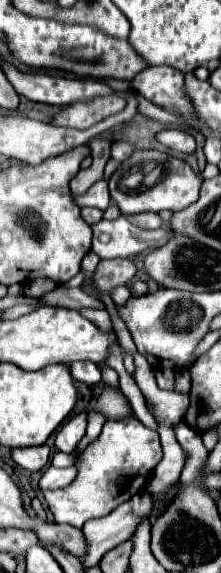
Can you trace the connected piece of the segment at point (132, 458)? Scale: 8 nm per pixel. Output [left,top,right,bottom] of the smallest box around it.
[43,416,163,528]

